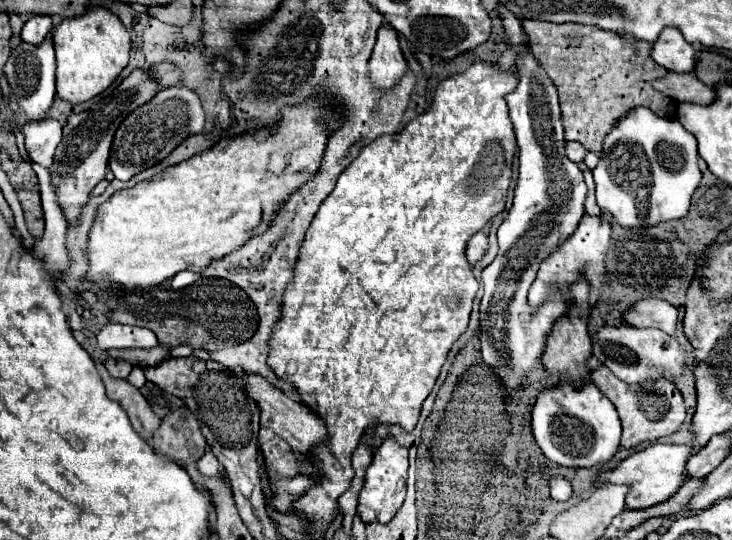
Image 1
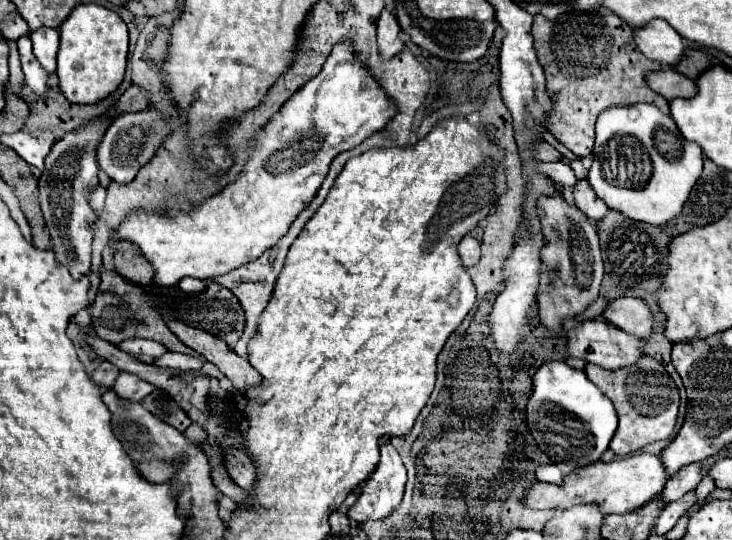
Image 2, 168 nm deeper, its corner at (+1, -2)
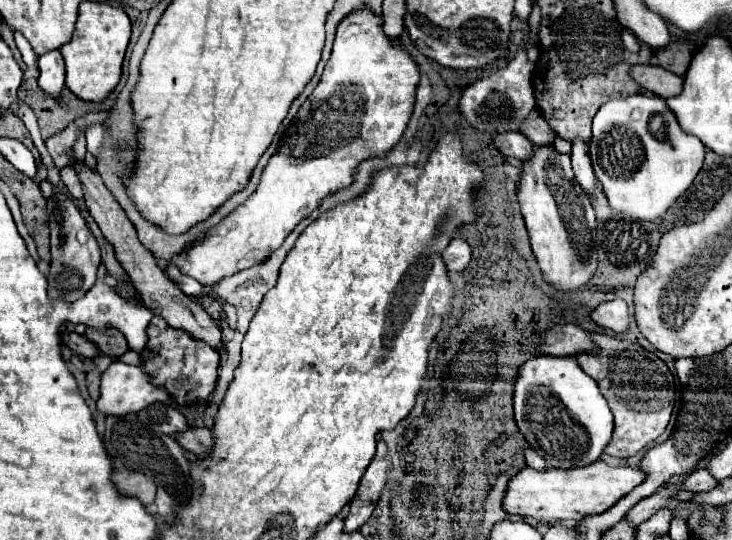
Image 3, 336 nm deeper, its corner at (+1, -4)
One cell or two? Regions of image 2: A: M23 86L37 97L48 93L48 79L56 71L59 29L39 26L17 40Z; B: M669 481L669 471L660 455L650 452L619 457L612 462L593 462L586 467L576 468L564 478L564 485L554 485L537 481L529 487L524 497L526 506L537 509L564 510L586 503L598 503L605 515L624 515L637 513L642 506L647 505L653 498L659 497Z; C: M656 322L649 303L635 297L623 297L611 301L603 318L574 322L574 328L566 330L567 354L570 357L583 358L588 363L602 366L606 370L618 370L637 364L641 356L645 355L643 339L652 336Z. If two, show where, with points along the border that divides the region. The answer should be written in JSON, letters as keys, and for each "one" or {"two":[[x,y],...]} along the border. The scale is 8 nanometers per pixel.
{"A":{"two":[[27,34],[35,58],[50,74]]},"B":"one","C":{"two":[[603,318],[627,333],[634,333],[642,339]]}}

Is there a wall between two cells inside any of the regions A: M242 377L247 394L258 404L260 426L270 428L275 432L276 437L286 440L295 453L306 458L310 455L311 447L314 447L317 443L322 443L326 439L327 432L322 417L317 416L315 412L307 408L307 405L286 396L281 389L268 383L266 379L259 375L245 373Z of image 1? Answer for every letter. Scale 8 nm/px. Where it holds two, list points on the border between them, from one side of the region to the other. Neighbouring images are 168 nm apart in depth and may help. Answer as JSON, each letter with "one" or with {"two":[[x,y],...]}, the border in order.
{"A":"one"}

